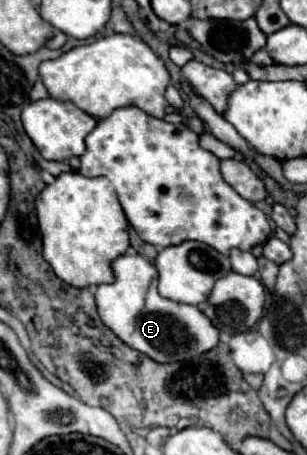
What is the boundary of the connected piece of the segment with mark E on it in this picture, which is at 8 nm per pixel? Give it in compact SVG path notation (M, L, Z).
M122 254L112 262L112 272L112 284L96 286L96 306L102 322L130 348L156 362L180 362L192 360L218 344L220 332L198 306L172 302L158 294L158 272L150 260L140 254Z

